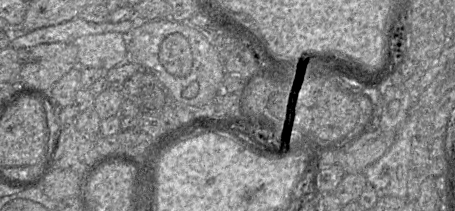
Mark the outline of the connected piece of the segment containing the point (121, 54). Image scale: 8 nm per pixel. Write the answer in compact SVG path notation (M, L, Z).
M120 32L92 34L78 42L78 66L108 71L128 60L128 38Z

